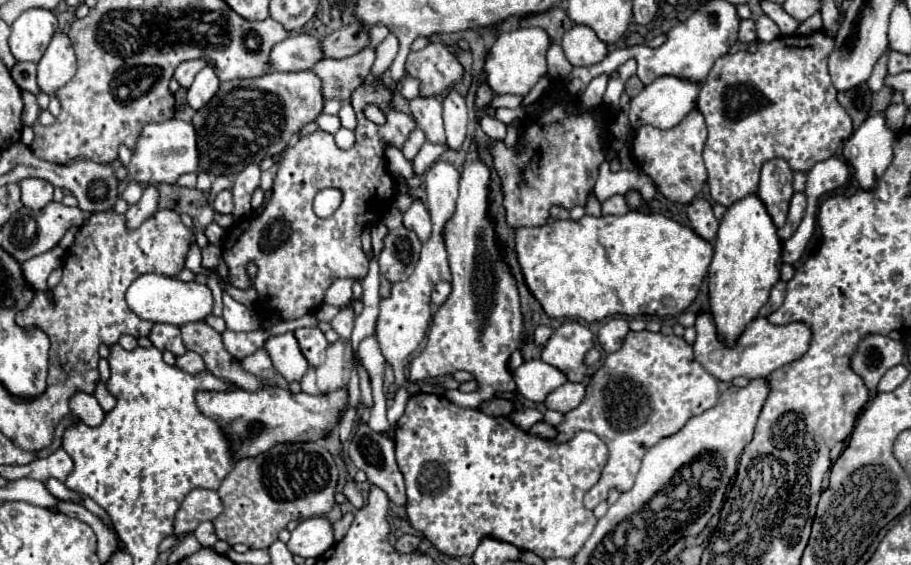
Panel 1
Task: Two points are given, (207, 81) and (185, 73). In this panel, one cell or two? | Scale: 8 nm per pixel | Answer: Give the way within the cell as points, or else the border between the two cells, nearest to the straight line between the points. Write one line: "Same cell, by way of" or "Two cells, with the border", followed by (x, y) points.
Two cells, with the border (188, 90), (190, 88), (190, 85), (192, 85), (192, 83), (194, 82), (196, 75), (202, 69), (204, 69), (204, 67), (207, 64)

